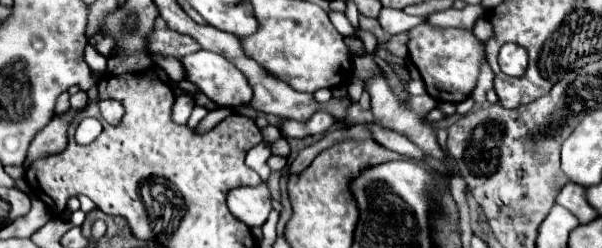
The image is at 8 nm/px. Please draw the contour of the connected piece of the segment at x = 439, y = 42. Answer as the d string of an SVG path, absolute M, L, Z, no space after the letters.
M426 23L410 29L408 49L426 83L426 91L438 101L450 103L460 103L474 91L480 75L480 65L486 59L484 41L480 41L472 29L434 29Z

